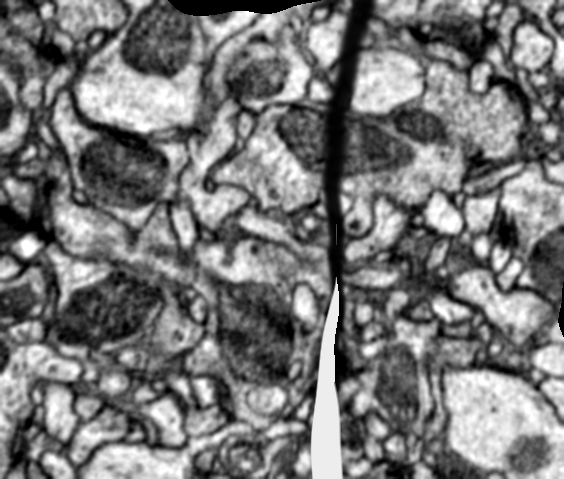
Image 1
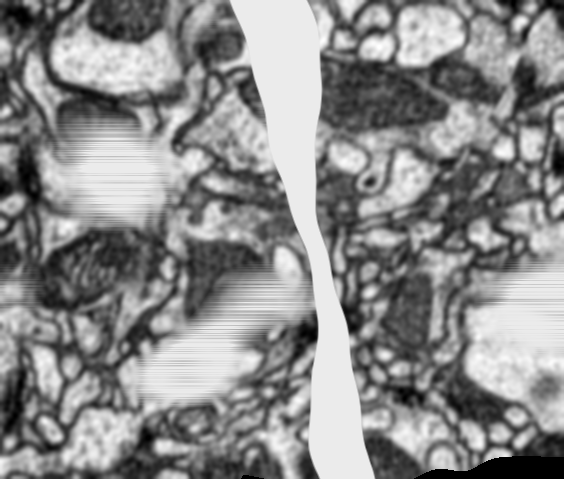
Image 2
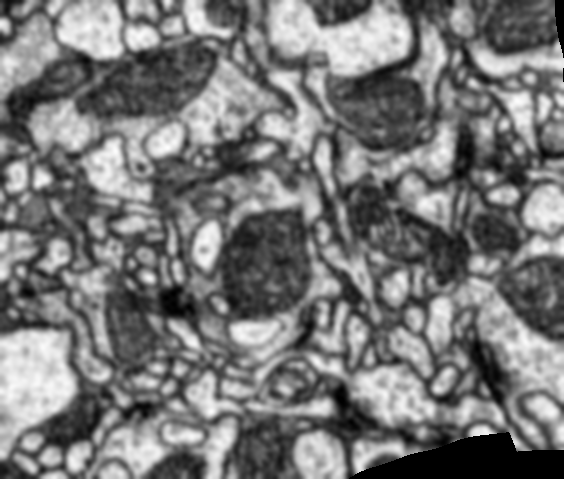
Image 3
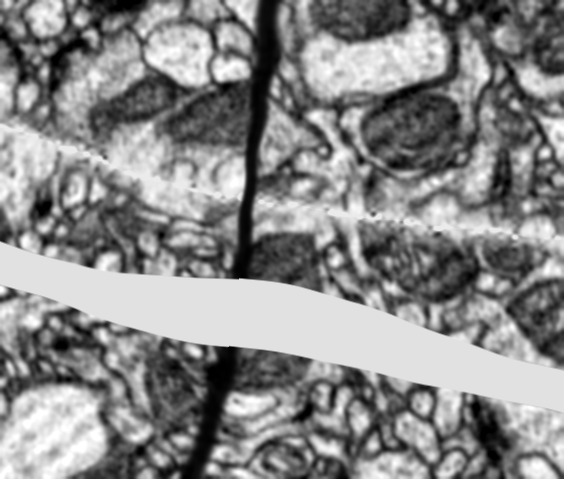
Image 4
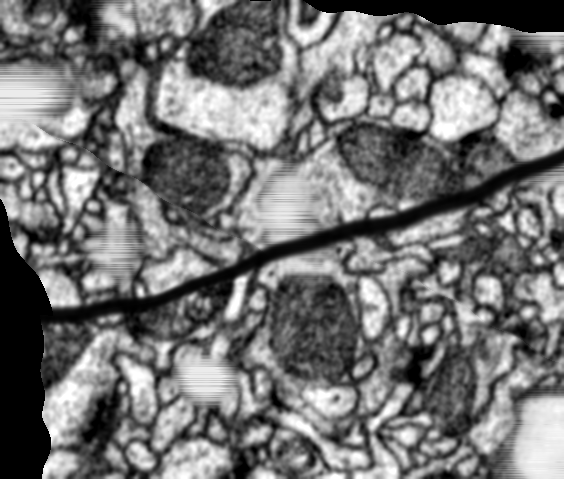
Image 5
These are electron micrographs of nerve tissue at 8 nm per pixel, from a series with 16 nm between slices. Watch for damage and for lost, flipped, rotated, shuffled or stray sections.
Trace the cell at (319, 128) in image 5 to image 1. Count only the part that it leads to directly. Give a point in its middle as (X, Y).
(244, 124)

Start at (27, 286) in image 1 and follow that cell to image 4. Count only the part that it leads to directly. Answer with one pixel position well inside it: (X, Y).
(508, 251)

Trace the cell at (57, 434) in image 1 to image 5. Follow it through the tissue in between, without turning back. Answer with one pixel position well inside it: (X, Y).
(142, 379)

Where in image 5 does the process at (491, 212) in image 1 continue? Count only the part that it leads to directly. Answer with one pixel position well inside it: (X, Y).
(529, 225)

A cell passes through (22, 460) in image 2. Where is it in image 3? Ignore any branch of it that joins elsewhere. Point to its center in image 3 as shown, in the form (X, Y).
(390, 396)

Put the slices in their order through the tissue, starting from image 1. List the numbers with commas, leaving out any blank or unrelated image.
1, 2, 3, 4, 5

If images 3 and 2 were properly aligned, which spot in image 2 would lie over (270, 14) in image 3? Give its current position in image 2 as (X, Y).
(179, 51)

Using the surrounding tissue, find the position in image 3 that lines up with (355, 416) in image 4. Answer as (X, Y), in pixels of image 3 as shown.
(352, 332)

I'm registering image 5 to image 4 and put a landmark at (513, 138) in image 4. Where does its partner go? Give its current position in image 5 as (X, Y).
(124, 194)

